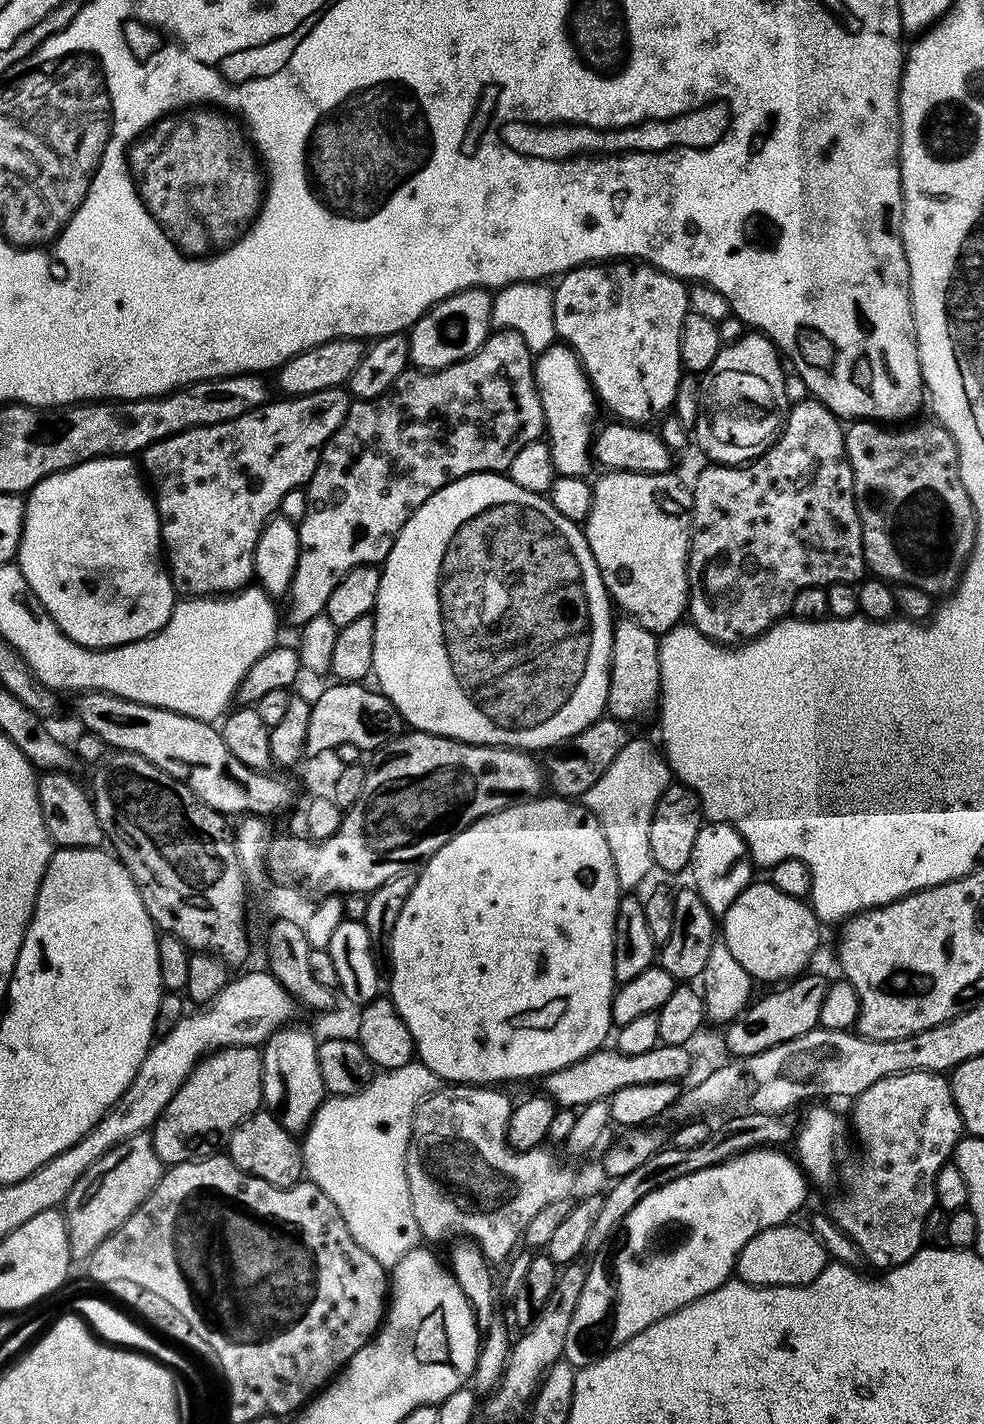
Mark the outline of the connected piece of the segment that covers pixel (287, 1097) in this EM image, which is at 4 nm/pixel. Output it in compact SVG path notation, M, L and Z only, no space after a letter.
M285 1026L275 1032L262 1045L262 1090L263 1107L286 1126L293 1134L300 1134L308 1127L314 1114L326 1099L322 1074L318 1071L317 1037L312 1037L304 1028Z

